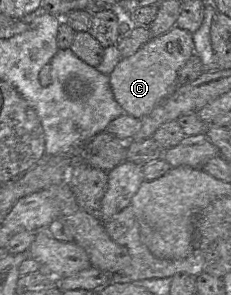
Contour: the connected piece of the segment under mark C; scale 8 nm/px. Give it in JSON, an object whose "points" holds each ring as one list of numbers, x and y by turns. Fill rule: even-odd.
{"points":[[174,26,150,39,134,54,122,58,109,74,109,80,114,98,124,114,141,119,171,95,178,87,178,70,193,54,192,33]]}

